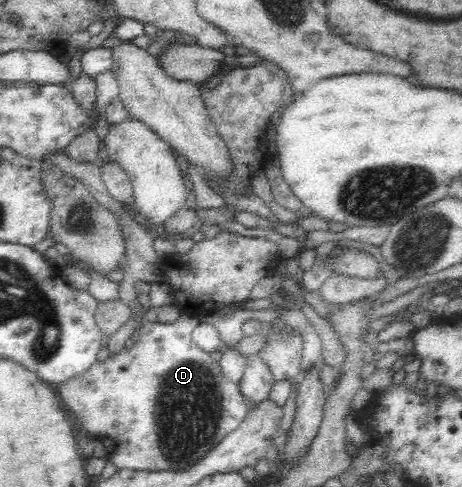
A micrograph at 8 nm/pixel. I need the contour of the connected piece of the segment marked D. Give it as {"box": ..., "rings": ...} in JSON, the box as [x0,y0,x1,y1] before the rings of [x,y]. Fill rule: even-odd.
{"box":[57,313,250,471],"rings":[[[176,313],[172,317],[164,318],[159,322],[148,322],[144,320],[142,325],[136,328],[136,342],[133,346],[123,348],[121,352],[107,356],[105,360],[92,362],[91,366],[88,366],[87,370],[83,370],[81,374],[75,374],[73,378],[67,378],[65,382],[59,383],[57,396],[66,411],[68,411],[68,415],[72,417],[77,427],[83,428],[85,432],[89,432],[89,434],[93,434],[100,439],[101,443],[105,446],[106,458],[109,459],[109,462],[115,464],[116,470],[133,469],[152,471],[181,470],[182,468],[187,468],[187,466],[192,465],[199,458],[203,458],[203,456],[211,452],[211,448],[215,446],[216,442],[221,442],[227,433],[235,430],[247,418],[250,410],[245,404],[239,386],[231,383],[222,374],[219,361],[217,361],[217,355],[204,352],[195,344],[192,338],[192,333],[200,322],[198,317],[184,315],[183,313]]]}

